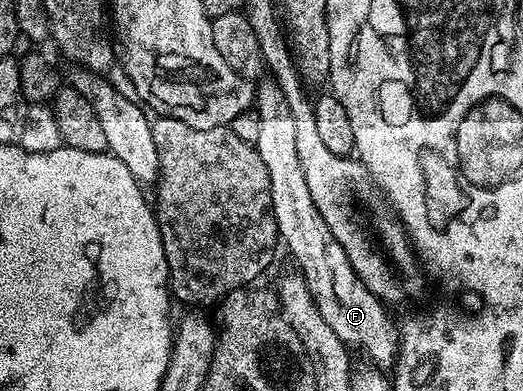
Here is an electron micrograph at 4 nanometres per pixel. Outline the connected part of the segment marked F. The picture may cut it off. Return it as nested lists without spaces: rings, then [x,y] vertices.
[[[265,78],[255,88],[255,109],[259,114],[260,133],[256,142],[259,158],[267,166],[267,175],[271,177],[271,206],[275,214],[278,237],[289,247],[291,255],[297,259],[296,267],[307,282],[319,306],[319,314],[339,334],[339,338],[350,350],[362,352],[370,365],[382,370],[394,367],[399,355],[399,328],[385,313],[386,305],[371,290],[363,286],[355,274],[343,246],[335,242],[335,234],[327,228],[327,222],[319,214],[307,190],[307,178],[303,178],[303,166],[299,166],[299,153],[295,146],[295,122],[287,106],[287,98],[276,80]]]

